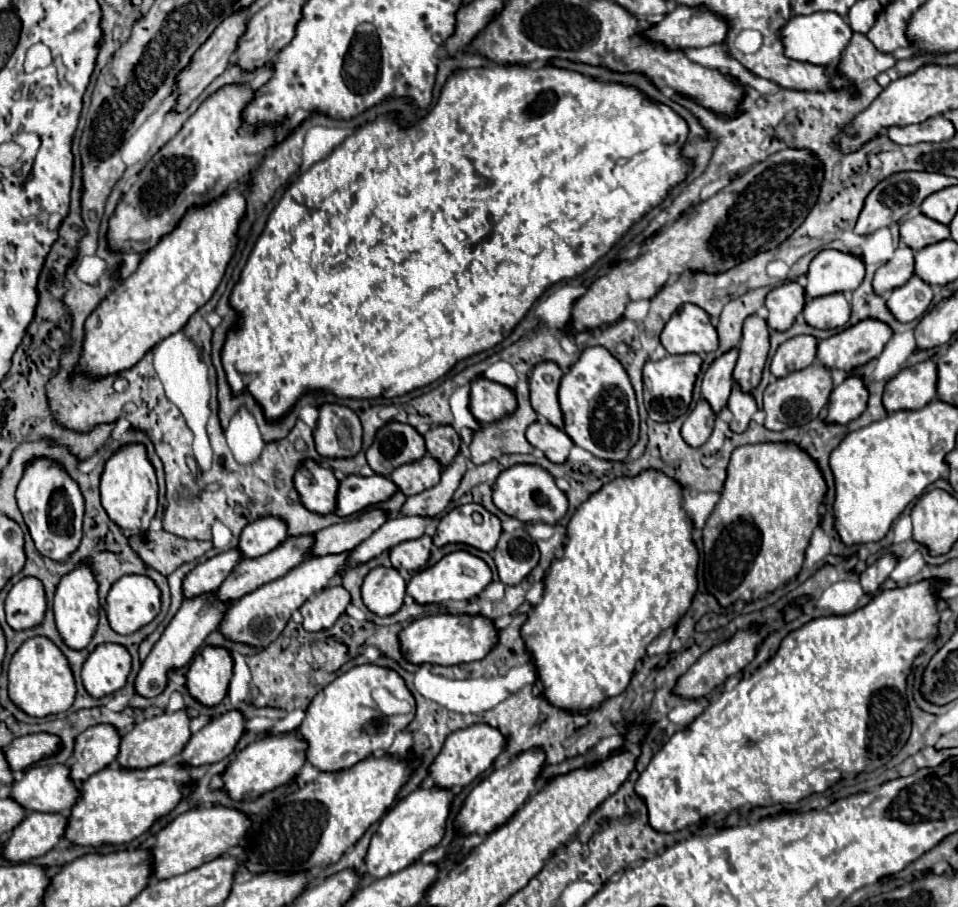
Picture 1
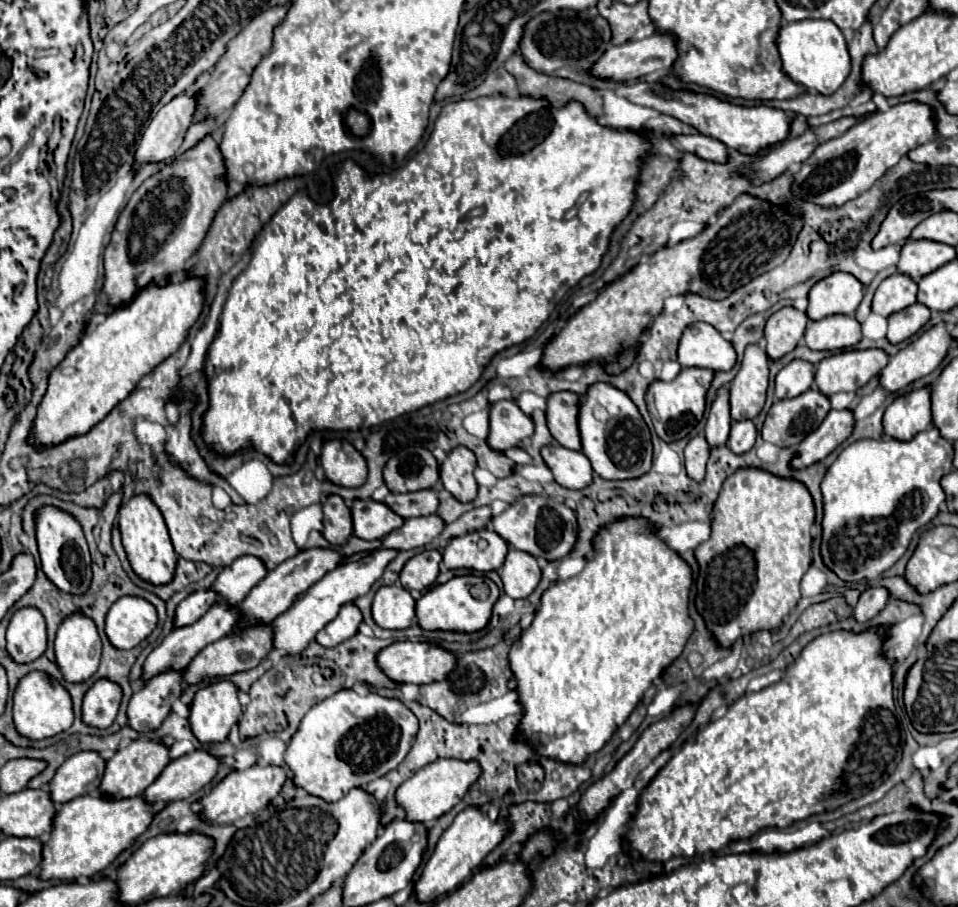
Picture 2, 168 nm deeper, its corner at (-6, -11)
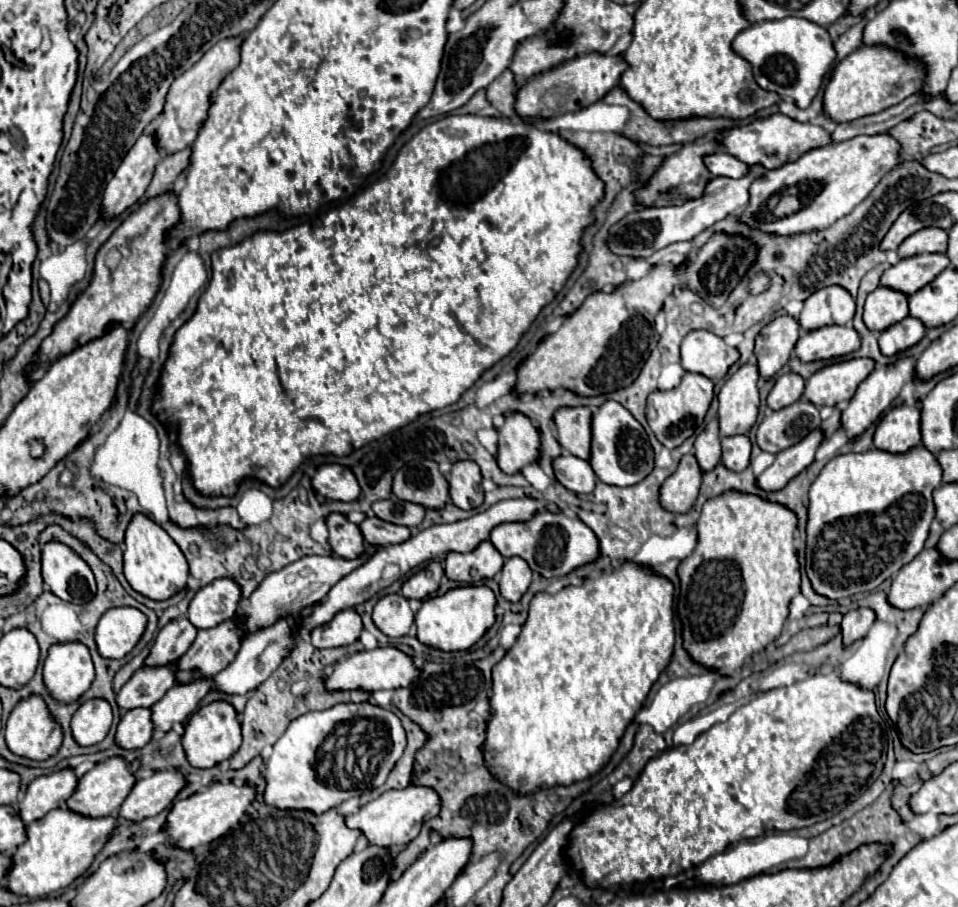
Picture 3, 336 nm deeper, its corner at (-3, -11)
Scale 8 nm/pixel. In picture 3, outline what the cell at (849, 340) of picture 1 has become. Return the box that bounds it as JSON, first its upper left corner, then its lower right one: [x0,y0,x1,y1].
[804,359,874,407]

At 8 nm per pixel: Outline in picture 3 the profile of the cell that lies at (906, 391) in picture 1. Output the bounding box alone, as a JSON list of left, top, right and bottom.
[874,405,922,455]

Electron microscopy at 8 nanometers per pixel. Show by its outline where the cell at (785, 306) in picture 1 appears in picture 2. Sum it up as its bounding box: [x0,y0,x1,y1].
[765,307,807,359]

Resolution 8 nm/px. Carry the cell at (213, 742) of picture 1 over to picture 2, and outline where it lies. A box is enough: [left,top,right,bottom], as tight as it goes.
[143,749,221,803]

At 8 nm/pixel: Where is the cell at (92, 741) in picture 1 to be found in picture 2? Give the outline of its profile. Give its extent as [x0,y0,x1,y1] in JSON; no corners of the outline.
[49,751,107,803]

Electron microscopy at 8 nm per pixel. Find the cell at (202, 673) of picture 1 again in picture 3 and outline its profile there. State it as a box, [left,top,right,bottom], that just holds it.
[182,701,242,769]

